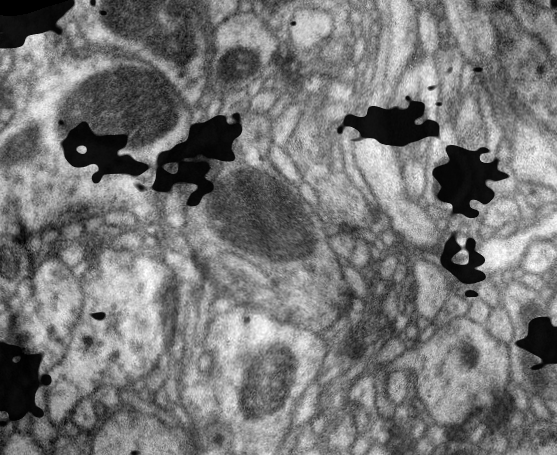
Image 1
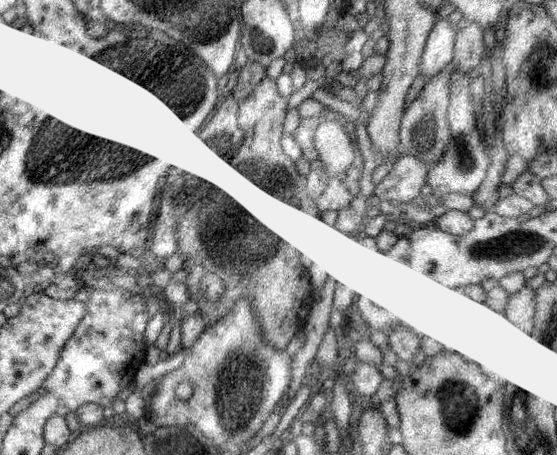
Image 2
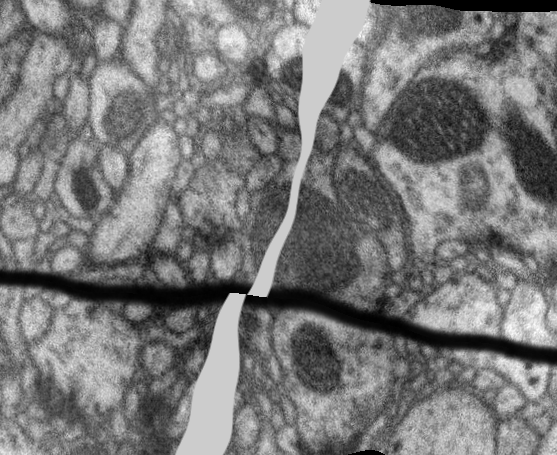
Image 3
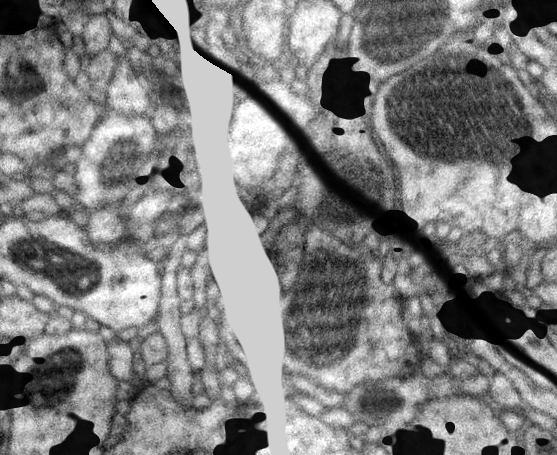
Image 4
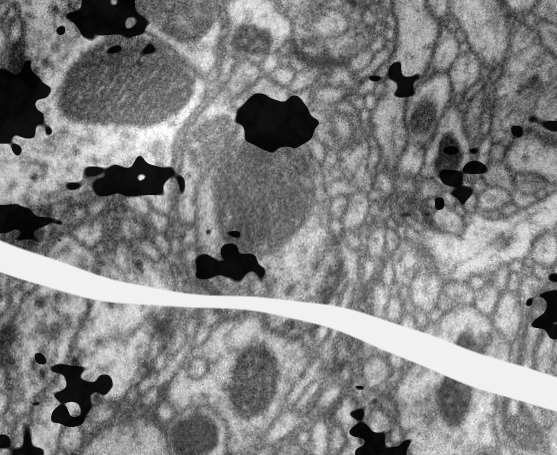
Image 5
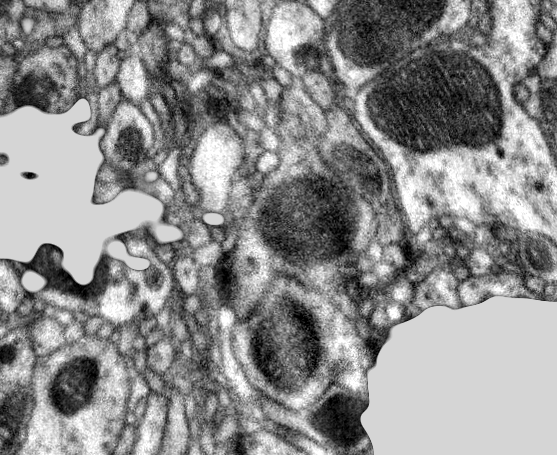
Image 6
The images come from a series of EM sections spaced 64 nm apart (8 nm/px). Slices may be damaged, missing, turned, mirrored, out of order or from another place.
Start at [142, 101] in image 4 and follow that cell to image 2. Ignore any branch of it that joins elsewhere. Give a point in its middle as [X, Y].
[437, 54]

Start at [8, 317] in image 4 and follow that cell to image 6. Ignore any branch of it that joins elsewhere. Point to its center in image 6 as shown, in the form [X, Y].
[48, 337]

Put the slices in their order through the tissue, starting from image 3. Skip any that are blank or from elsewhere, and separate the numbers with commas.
3, 1, 5, 2, 6, 4

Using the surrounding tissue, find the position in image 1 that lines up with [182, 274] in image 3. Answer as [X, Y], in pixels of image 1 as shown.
[382, 257]

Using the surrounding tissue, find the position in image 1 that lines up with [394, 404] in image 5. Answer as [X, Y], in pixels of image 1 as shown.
[414, 370]

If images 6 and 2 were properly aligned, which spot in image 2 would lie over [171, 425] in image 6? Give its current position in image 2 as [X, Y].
[354, 447]

